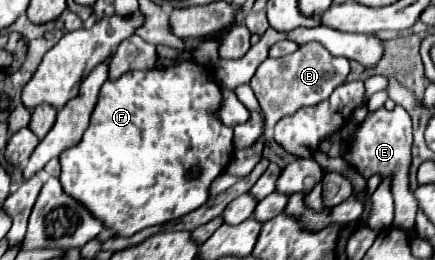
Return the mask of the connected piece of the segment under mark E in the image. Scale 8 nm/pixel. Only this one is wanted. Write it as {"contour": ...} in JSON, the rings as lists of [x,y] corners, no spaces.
{"contour":[[[395,106],[393,110],[379,108],[369,112],[367,118],[359,124],[353,134],[353,142],[347,146],[343,160],[353,166],[365,180],[373,174],[381,178],[391,178],[391,194],[395,200],[395,217],[392,225],[397,228],[413,228],[417,214],[417,198],[409,188],[409,166],[411,166],[411,146],[413,146],[413,126],[411,116],[403,106]]]}

